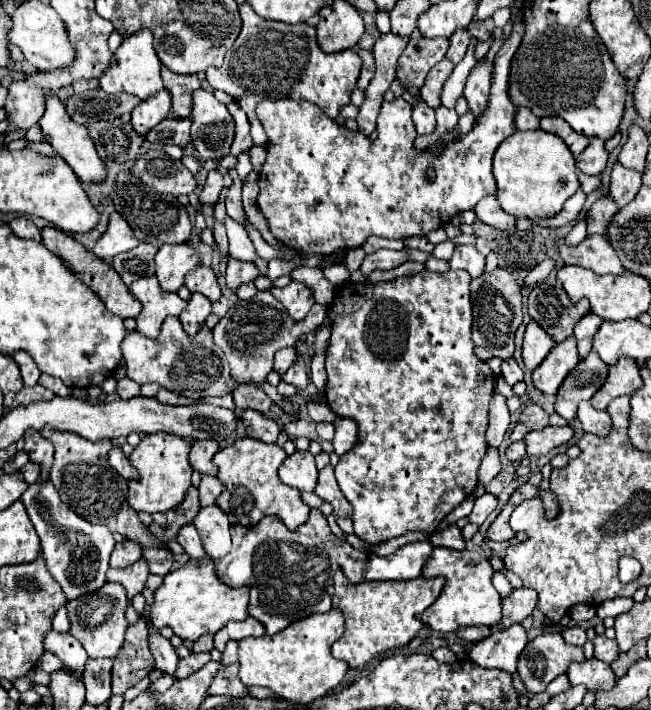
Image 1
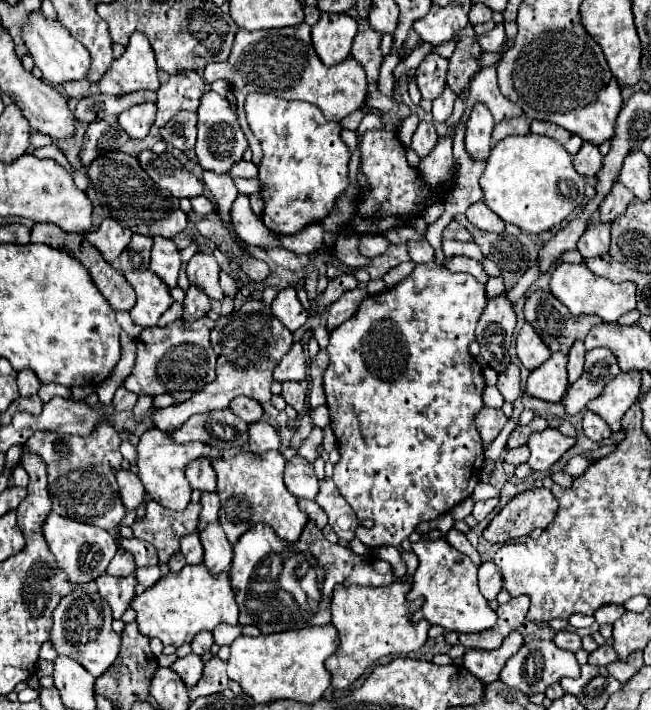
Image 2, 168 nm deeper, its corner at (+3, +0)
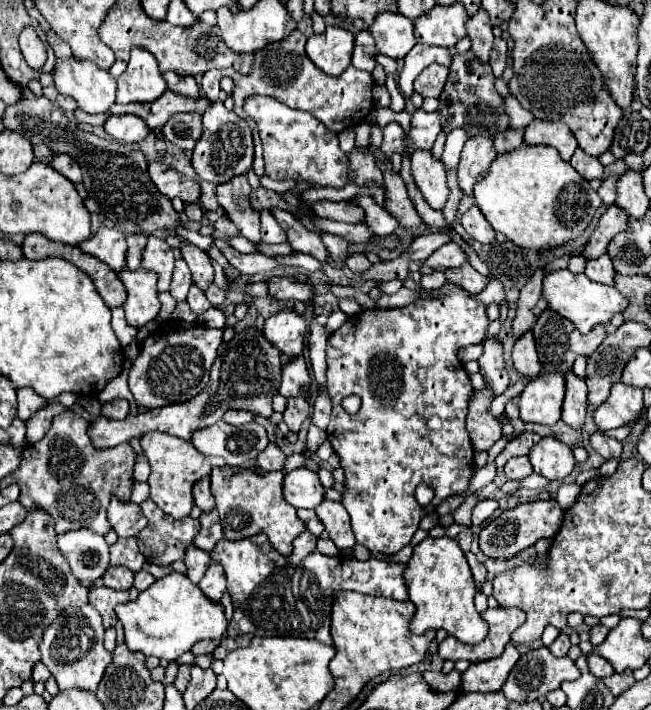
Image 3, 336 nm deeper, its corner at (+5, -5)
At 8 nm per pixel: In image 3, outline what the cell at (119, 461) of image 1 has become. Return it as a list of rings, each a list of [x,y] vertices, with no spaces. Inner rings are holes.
[[[113,498],[107,510],[107,520],[121,538],[135,538],[147,526],[147,518],[141,514],[141,508],[137,504],[133,502],[123,504],[117,498]]]

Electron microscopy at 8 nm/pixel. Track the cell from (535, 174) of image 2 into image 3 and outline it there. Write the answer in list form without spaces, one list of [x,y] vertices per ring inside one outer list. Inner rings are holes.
[[[521,146],[521,150],[513,150],[509,154],[501,154],[495,158],[489,174],[475,186],[475,202],[493,226],[495,232],[501,232],[519,248],[533,250],[555,250],[573,242],[585,228],[591,224],[595,212],[601,208],[599,194],[589,186],[589,182],[553,148],[545,146]]]

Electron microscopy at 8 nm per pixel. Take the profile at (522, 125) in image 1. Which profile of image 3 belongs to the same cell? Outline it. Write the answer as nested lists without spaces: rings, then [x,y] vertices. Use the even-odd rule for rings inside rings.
[[[509,130],[509,134],[501,134],[501,138],[495,138],[495,150],[497,154],[507,154],[523,144],[523,134],[517,130]]]

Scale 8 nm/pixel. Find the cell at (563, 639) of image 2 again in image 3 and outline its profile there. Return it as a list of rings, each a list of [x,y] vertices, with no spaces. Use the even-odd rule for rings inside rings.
[[[561,632],[561,634],[557,636],[557,640],[555,640],[555,642],[549,646],[549,652],[551,652],[553,656],[567,656],[569,648],[571,648],[569,636],[567,636],[565,632]]]

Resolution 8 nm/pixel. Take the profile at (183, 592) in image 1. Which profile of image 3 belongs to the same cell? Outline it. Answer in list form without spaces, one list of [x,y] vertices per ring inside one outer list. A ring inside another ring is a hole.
[[[177,572],[155,580],[145,592],[139,594],[137,600],[117,606],[115,614],[125,628],[125,644],[131,652],[141,652],[169,662],[183,652],[189,652],[199,640],[209,638],[219,642],[227,630],[223,606],[209,602],[197,584]]]

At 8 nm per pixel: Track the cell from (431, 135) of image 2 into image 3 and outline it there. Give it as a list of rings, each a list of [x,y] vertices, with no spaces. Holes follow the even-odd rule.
[[[417,150],[411,158],[413,164],[413,178],[425,200],[433,210],[441,210],[449,198],[447,188],[447,174],[445,166],[431,156],[431,152]]]

